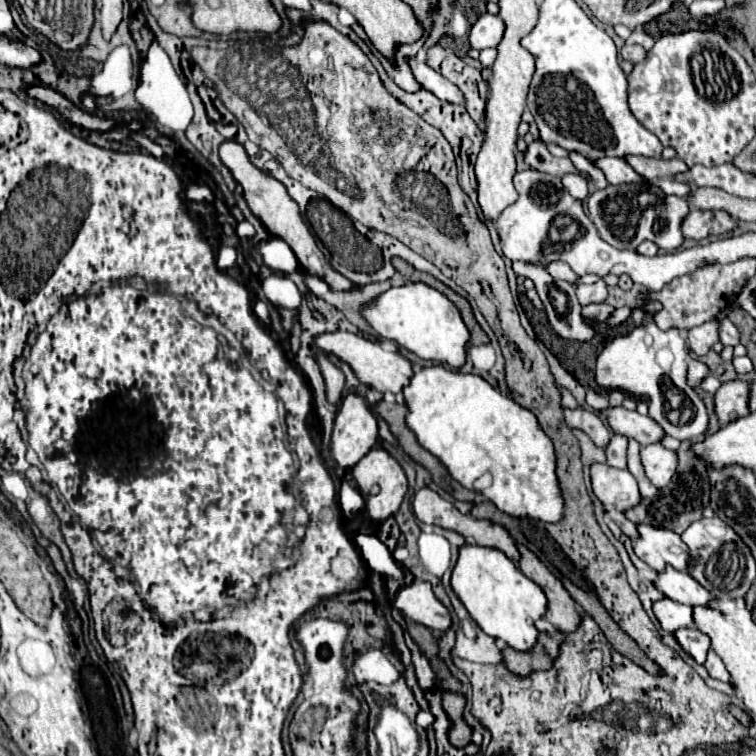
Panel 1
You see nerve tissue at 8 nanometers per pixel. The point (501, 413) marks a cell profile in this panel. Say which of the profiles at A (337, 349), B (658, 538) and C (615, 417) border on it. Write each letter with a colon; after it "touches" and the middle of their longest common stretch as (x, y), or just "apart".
A: touches (409, 381)
B: apart
C: apart

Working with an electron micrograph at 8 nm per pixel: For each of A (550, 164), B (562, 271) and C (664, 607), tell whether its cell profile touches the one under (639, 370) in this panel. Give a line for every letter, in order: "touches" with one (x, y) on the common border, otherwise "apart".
A: apart
B: apart
C: apart

